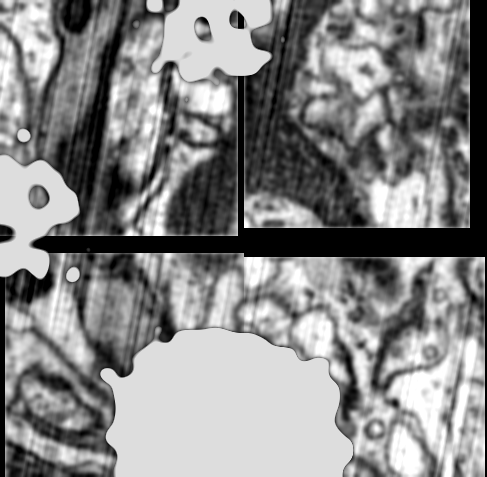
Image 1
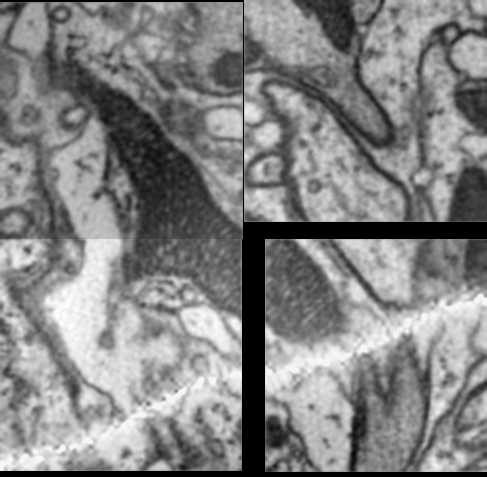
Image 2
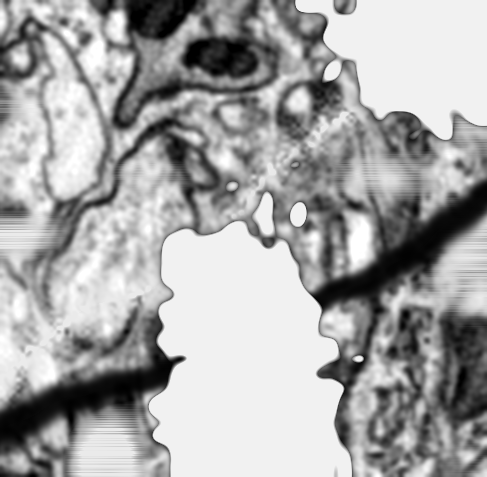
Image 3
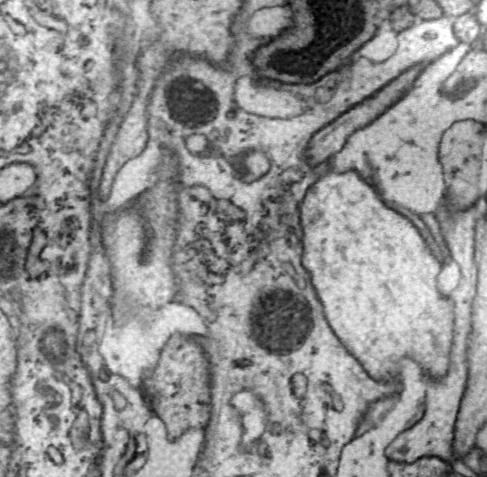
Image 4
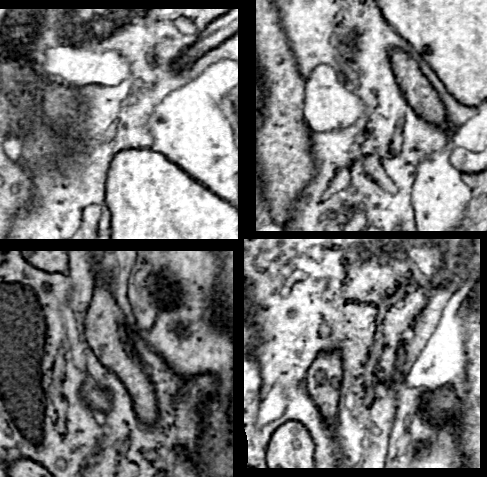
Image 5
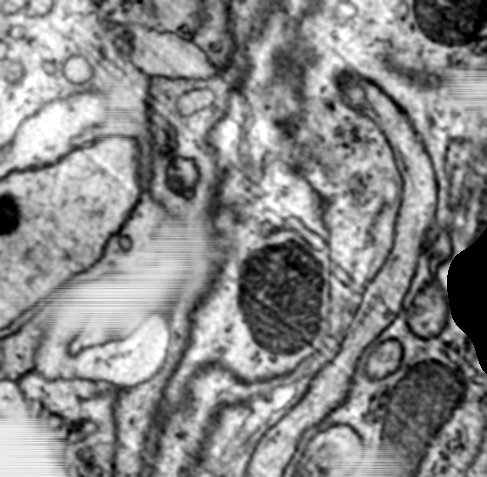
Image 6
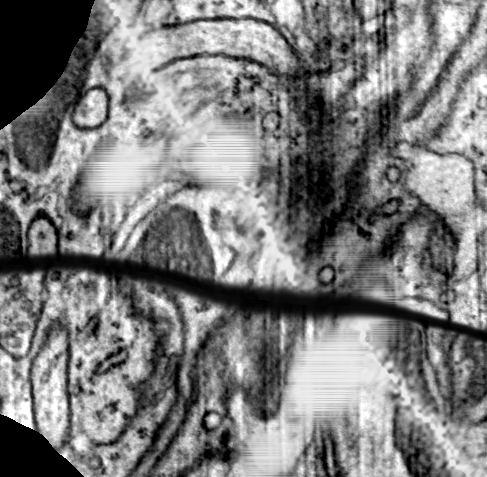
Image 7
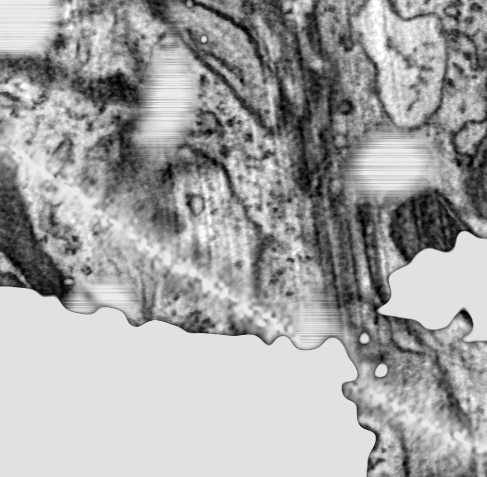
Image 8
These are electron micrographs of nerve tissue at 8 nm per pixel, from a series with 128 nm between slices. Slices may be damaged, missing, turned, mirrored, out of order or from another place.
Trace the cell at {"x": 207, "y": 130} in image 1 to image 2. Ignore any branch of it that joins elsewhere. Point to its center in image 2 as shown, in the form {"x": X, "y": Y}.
{"x": 268, "y": 170}

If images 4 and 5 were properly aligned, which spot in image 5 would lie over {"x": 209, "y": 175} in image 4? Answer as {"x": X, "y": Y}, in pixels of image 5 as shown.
{"x": 9, "y": 148}

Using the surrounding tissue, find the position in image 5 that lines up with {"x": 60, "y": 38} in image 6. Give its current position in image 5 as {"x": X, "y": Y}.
{"x": 233, "y": 74}

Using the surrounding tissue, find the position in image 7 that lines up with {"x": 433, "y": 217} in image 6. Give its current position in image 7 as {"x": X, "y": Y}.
{"x": 117, "y": 92}

